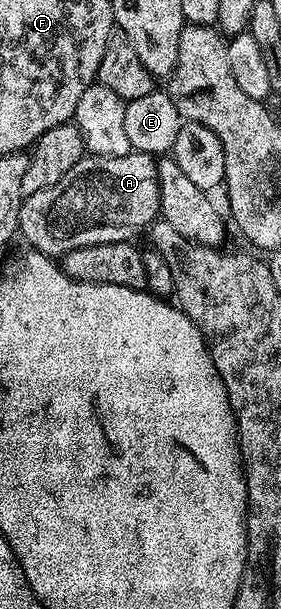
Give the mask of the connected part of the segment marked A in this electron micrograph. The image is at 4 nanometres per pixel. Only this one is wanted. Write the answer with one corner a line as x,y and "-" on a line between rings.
133,150
121,157
88,154
57,185
24,198
18,234
27,238
28,248
61,257
81,245
128,241
138,227
150,228
160,215
159,174
152,156

